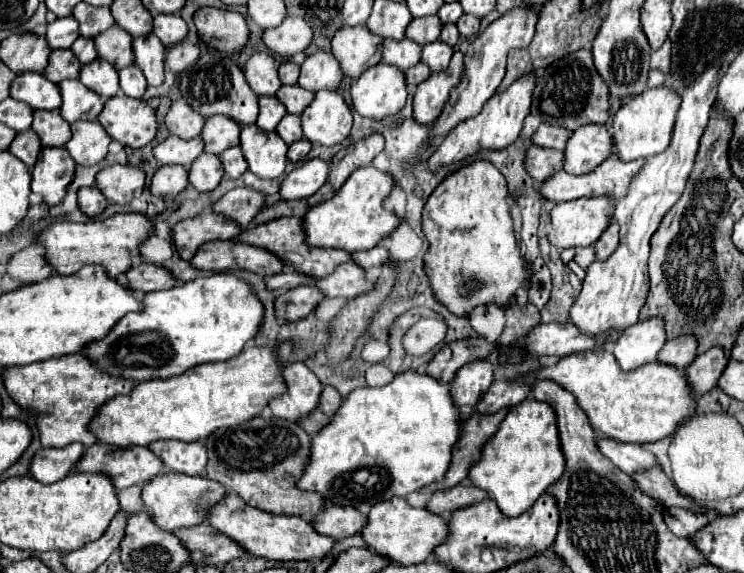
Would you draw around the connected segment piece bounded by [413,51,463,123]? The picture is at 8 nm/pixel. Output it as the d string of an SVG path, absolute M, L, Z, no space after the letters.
M455 51L449 69L431 73L429 79L417 87L413 115L419 123L433 123L441 115L443 103L447 103L447 95L451 95L451 87L459 87L459 77L463 77L463 53Z

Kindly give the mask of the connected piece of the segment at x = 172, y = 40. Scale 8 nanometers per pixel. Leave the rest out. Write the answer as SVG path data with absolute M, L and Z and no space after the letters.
M171 13L171 15L157 15L153 19L153 33L159 37L159 41L165 47L169 47L169 45L175 45L175 43L179 43L179 41L185 39L187 25L175 13Z

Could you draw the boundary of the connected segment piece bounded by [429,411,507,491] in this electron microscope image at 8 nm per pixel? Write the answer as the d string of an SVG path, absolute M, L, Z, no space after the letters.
M499 411L499 415L479 415L479 413L471 415L463 425L461 439L453 451L451 467L449 467L445 479L441 483L431 483L429 489L433 489L433 491L449 489L449 487L461 483L469 475L471 465L479 459L483 445L499 429L499 423L503 421L505 415L507 415L507 411Z

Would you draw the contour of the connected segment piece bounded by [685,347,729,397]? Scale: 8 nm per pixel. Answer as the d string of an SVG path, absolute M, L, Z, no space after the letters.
M711 347L709 351L701 353L687 369L685 369L685 375L689 379L689 383L693 385L693 393L695 395L703 395L707 391L711 391L721 373L725 371L725 365L727 365L727 355L723 351L723 347Z

